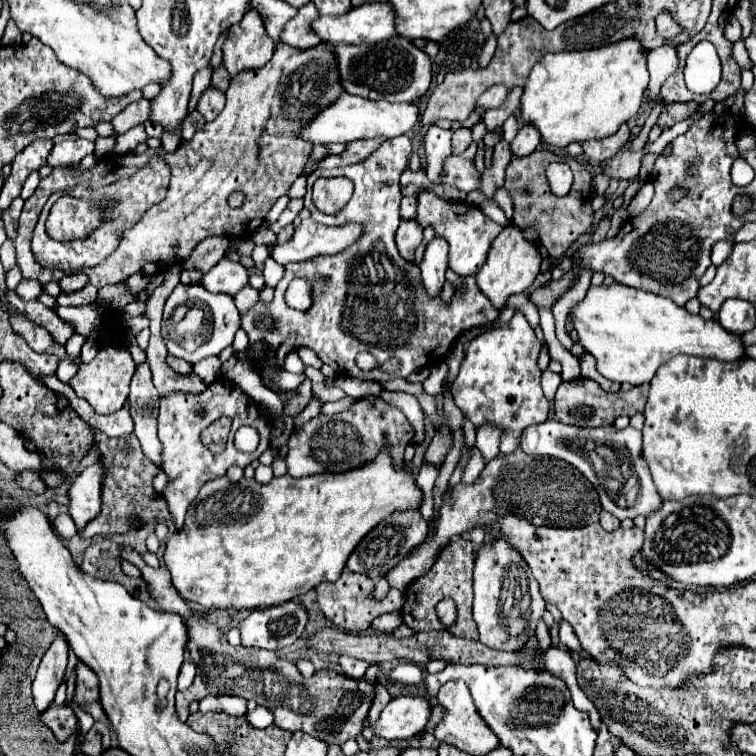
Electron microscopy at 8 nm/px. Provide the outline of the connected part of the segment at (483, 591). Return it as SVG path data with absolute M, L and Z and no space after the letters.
M494 535L480 547L474 559L474 621L484 645L501 651L520 651L524 647L536 633L546 611L546 603L536 587L538 583L530 573L528 563L506 537Z

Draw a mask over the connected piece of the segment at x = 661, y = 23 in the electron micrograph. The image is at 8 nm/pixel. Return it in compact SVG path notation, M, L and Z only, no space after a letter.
M662 11L656 17L656 31L659 36L670 40L680 34L682 28L674 21L674 17L672 17L670 11Z

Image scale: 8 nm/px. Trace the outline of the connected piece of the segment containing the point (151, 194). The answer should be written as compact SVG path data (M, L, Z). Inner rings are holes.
M154 157L144 169L140 169L138 173L134 173L132 177L120 179L108 187L100 187L100 189L84 189L82 186L75 186L73 189L62 189L56 191L48 199L42 209L42 215L38 219L38 225L34 227L34 239L32 239L32 253L36 257L36 261L42 267L50 267L50 269L64 269L64 271L80 271L86 267L92 267L94 261L104 261L122 241L122 233L126 229L132 229L142 215L146 213L146 209L150 209L152 205L158 205L162 201L162 197L166 197L168 191L168 181L170 181L170 171L166 167L166 163L158 157ZM69 195L75 198L90 199L90 201L100 201L100 209L102 209L102 223L100 227L84 239L76 239L76 241L56 241L46 233L46 217L50 213L53 204L62 196Z

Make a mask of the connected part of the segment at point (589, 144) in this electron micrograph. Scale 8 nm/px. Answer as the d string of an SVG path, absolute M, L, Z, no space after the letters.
M620 125L620 129L606 137L606 139L600 139L600 141L584 141L582 147L584 147L584 153L590 157L590 159L596 159L600 163L612 159L630 139L630 129L628 125Z

